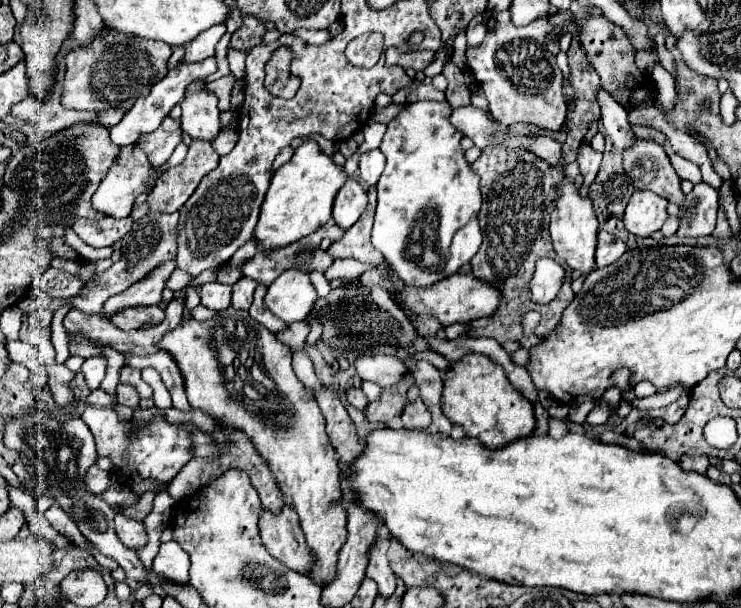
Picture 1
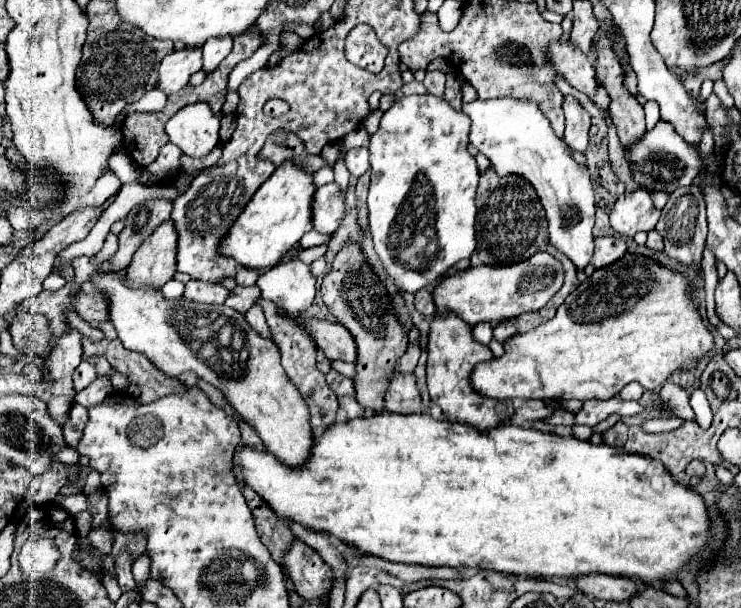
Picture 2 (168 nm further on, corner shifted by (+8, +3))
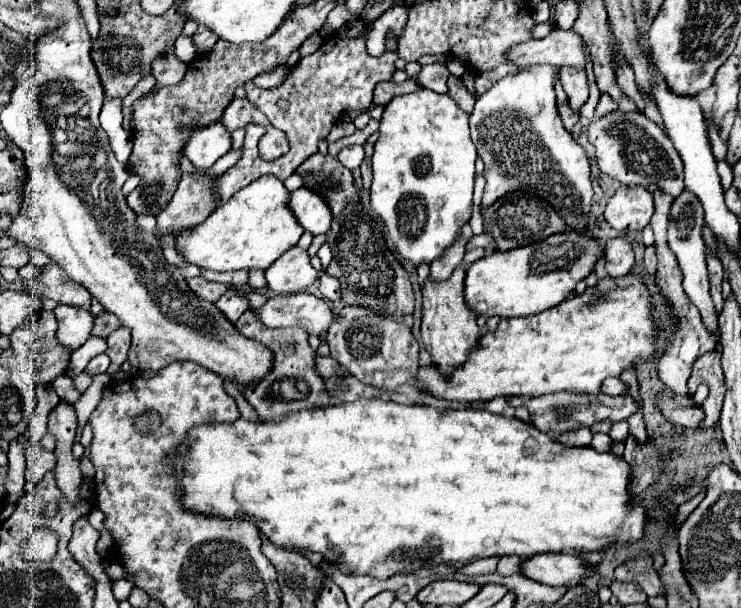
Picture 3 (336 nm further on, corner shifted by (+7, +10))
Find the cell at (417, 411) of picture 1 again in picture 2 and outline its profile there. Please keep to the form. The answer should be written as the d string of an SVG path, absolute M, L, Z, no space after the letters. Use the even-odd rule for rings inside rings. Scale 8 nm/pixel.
M395 368L393 380L385 392L385 410L397 414L421 412L421 396L415 384L415 374L401 374L399 368Z

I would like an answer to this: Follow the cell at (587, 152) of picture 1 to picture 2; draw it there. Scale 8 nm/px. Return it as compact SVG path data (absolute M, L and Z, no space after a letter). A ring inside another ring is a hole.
M565 96L563 112L565 112L565 120L567 120L563 140L569 144L569 148L585 152L585 148L589 144L589 126L591 126L589 112L573 96Z

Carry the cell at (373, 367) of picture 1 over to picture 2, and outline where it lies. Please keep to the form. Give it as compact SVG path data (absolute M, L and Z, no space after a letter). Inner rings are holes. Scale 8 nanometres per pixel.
M297 316L293 320L309 334L309 338L325 354L325 358L341 360L341 362L357 360L355 340L343 324L329 322L329 320L317 320L317 318L303 320L301 316Z

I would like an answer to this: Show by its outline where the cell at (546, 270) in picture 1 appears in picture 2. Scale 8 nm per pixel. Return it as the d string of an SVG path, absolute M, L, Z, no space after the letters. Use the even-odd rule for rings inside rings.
M537 252L531 258L511 266L475 266L463 272L455 272L441 280L433 290L433 298L439 314L453 312L467 324L489 322L497 324L503 320L517 318L525 312L541 310L555 292L563 286L563 266L549 252Z

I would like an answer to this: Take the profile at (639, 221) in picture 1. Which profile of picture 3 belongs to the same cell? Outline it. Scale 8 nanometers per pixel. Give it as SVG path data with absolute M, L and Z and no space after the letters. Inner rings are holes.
M622 185L606 205L604 217L618 231L644 229L654 213L652 193L646 187Z

